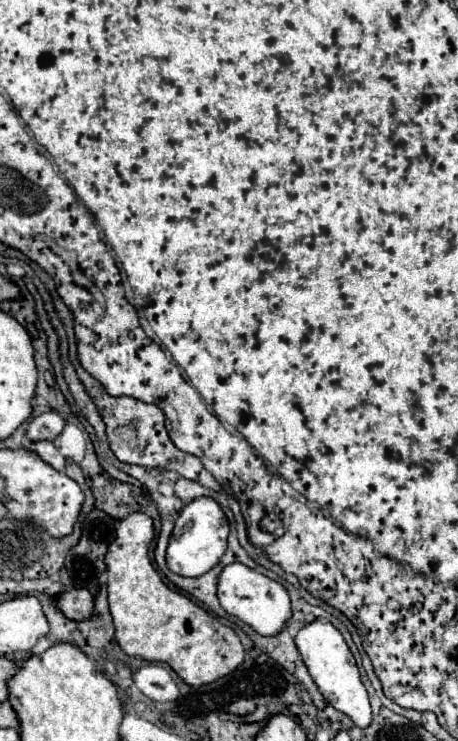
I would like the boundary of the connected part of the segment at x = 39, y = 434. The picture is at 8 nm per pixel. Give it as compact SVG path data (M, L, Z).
M49 411L49 413L43 413L39 417L33 417L33 421L29 423L29 429L27 429L27 437L29 441L53 441L65 427L65 421L63 417L57 413L57 411Z

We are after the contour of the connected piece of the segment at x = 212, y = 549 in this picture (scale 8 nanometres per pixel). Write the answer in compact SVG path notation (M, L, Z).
M199 497L185 505L179 519L175 521L175 529L167 549L167 567L181 577L199 577L211 571L227 551L229 537L229 521L223 509L211 497Z

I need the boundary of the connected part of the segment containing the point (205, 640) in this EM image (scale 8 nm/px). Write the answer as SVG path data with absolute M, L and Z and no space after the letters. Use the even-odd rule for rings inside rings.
M137 511L121 521L117 537L109 545L105 565L115 637L127 655L167 663L191 687L213 683L243 663L245 649L231 627L219 623L217 617L213 621L203 607L161 581L149 559L153 535L153 519Z

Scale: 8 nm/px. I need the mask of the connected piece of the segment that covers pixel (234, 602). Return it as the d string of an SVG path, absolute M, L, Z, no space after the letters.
M231 563L221 571L217 595L219 595L221 607L229 615L241 619L243 623L253 627L253 631L257 631L259 635L277 635L287 625L287 619L291 619L293 615L287 589L281 583L249 569L243 563Z

